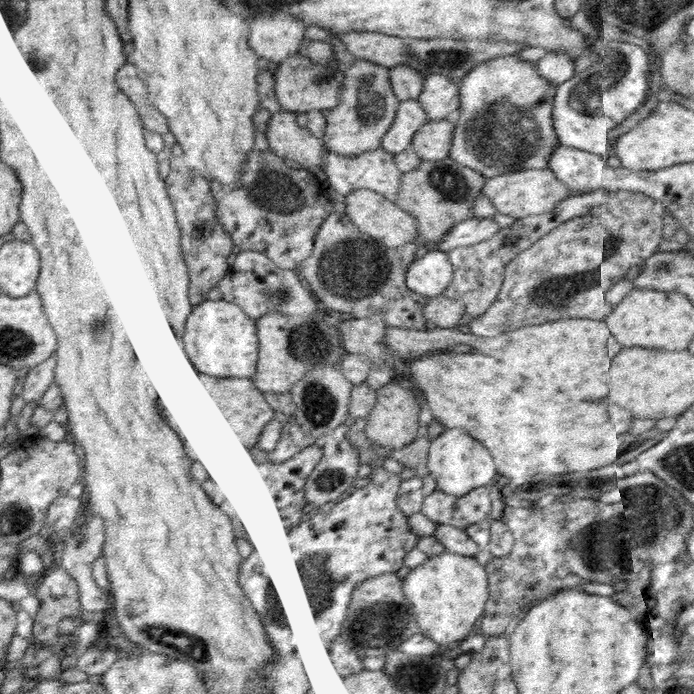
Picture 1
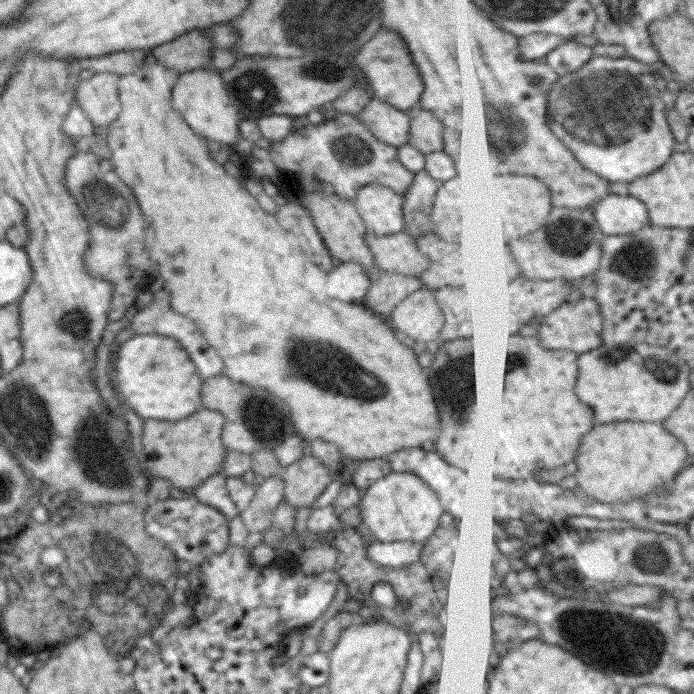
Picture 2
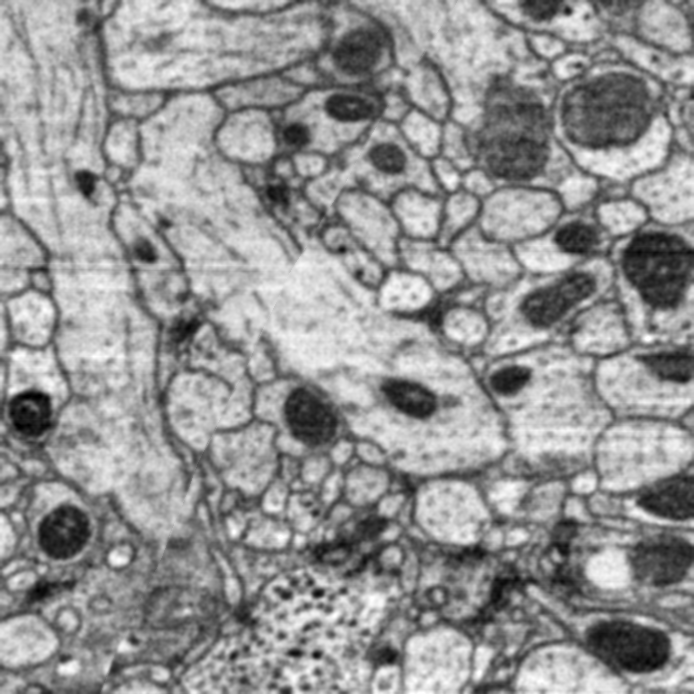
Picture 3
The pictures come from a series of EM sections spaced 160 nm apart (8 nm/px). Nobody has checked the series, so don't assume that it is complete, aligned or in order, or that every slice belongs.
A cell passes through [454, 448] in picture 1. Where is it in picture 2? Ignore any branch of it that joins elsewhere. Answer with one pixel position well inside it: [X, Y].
[398, 507]

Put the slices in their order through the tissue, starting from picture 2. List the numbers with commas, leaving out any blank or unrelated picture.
2, 3, 1

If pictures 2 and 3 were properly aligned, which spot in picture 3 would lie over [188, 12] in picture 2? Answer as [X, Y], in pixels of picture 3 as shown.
[229, 54]

